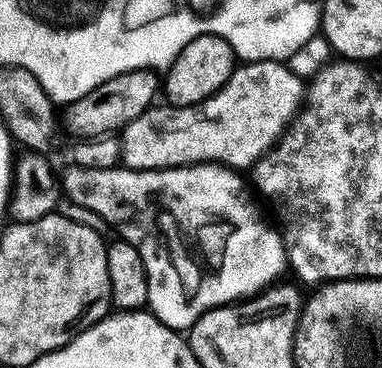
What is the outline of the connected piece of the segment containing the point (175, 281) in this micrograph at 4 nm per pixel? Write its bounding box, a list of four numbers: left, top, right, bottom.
[61,163,288,331]

